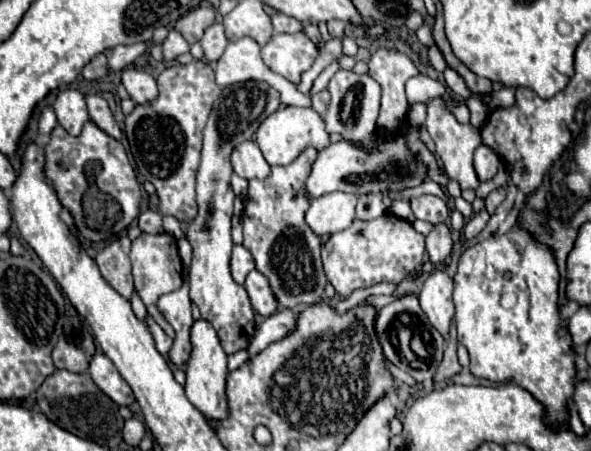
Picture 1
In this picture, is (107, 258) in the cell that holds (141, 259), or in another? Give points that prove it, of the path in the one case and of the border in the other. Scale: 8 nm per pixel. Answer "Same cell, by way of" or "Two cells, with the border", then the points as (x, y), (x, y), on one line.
Two cells, with the border (131, 241), (129, 258), (131, 261), (131, 274), (133, 275), (133, 284), (135, 290)

